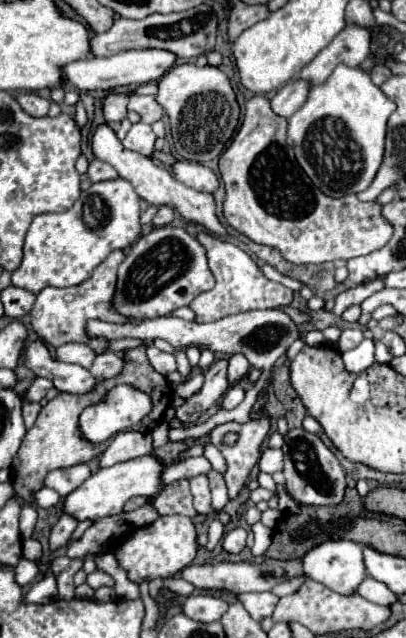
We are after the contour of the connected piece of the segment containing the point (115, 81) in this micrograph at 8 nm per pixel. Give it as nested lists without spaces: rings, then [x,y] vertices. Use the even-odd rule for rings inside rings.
[[[129,50],[123,54],[115,54],[111,58],[93,58],[71,62],[63,68],[63,76],[67,84],[77,86],[77,90],[101,90],[107,92],[119,86],[141,86],[151,80],[159,80],[167,70],[175,64],[175,54],[167,54],[167,50]]]

